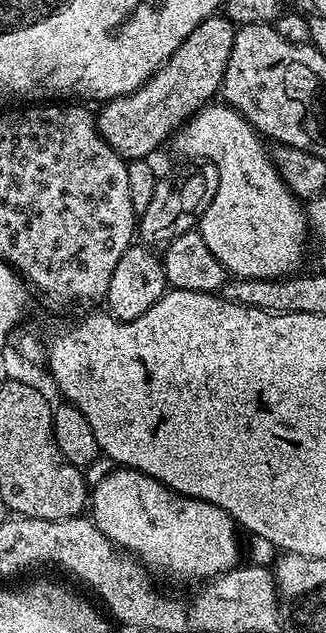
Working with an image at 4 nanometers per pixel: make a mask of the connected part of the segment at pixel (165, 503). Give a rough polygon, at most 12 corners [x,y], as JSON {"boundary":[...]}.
{"boundary":[[134,468],[93,485],[96,527],[166,580],[239,563],[212,502]]}

